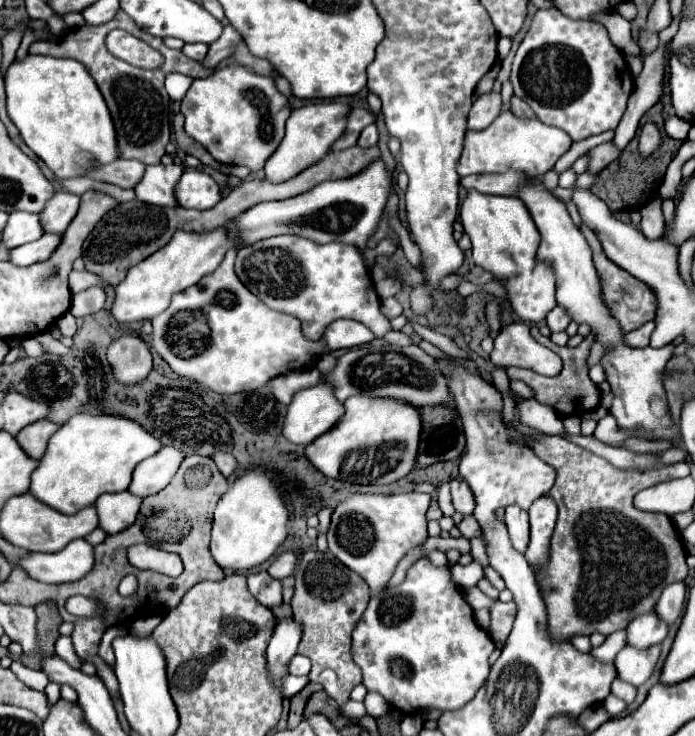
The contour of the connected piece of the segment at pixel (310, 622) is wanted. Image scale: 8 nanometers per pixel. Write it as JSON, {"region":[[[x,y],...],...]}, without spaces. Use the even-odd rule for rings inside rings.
{"region":[[[306,550],[298,572],[296,572],[296,588],[292,598],[292,616],[304,626],[302,640],[298,646],[298,654],[310,658],[310,682],[318,682],[320,674],[330,668],[336,672],[338,682],[326,692],[342,706],[350,700],[350,692],[354,686],[362,684],[362,672],[352,660],[352,630],[362,618],[370,600],[370,590],[364,580],[346,568],[340,560],[336,560],[330,552]]]}

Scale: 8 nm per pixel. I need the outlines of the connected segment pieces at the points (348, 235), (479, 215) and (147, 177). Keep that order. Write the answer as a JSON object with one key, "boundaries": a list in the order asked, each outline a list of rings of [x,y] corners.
{"boundaries":[[[[376,158],[376,162],[368,164],[360,176],[350,176],[348,180],[328,180],[294,198],[256,204],[230,222],[228,232],[232,240],[242,240],[244,244],[254,244],[280,234],[298,234],[318,244],[344,242],[362,248],[368,236],[372,236],[378,228],[390,190],[392,174],[388,172],[384,160]]],[[[468,192],[460,208],[464,230],[472,240],[472,260],[476,266],[488,270],[496,280],[512,280],[522,272],[530,272],[536,266],[536,250],[540,244],[538,228],[524,208],[520,198],[512,196],[488,196],[480,192]]],[[[186,156],[184,164],[180,166],[178,164],[146,166],[146,172],[140,184],[136,184],[134,188],[136,198],[154,206],[174,206],[176,204],[174,186],[178,184],[184,168],[198,166],[200,166],[200,160],[194,156]]]]}

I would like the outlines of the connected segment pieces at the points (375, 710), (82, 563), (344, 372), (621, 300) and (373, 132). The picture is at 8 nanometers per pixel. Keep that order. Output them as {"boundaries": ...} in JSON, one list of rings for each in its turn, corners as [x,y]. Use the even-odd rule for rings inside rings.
{"boundaries":[[[[368,692],[364,704],[366,704],[366,710],[372,718],[380,718],[380,716],[390,712],[390,704],[378,692]]],[[[84,538],[72,540],[60,552],[54,552],[54,554],[30,554],[30,556],[22,558],[18,562],[18,566],[22,566],[34,580],[40,580],[40,582],[76,582],[76,580],[84,578],[92,570],[92,566],[94,566],[94,546],[90,542],[86,542]]],[[[382,338],[372,340],[370,344],[352,348],[342,358],[338,358],[336,368],[326,376],[328,382],[336,388],[336,398],[344,402],[348,396],[366,394],[366,396],[390,396],[400,398],[416,408],[436,406],[436,404],[452,404],[452,394],[448,390],[446,378],[436,368],[436,360],[428,356],[418,346],[392,346]]],[[[582,224],[580,230],[584,232],[592,252],[594,252],[594,264],[596,264],[596,270],[598,270],[598,276],[600,276],[600,284],[602,284],[602,292],[604,292],[604,302],[608,304],[608,308],[614,314],[614,318],[620,322],[622,330],[624,332],[632,332],[632,330],[640,328],[642,324],[654,320],[654,316],[656,316],[656,296],[654,296],[654,292],[644,282],[636,280],[632,274],[628,274],[620,266],[612,264],[612,260],[608,260],[604,256],[604,250],[602,250],[602,244],[600,244],[598,236],[586,224]]],[[[370,124],[362,130],[362,134],[358,138],[358,146],[368,148],[368,146],[376,146],[376,144],[378,144],[378,130],[376,130],[376,124]]]]}

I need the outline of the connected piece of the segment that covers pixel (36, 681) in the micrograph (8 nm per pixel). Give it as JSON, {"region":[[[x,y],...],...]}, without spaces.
{"region":[[[12,662],[10,670],[32,690],[44,690],[48,684],[48,678],[42,674],[42,670],[30,670],[22,662]]]}

